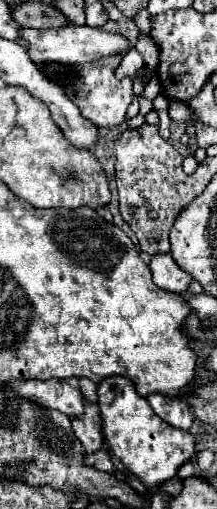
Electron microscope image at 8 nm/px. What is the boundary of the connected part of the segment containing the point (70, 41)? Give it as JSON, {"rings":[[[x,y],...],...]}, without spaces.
{"rings":[[[70,24],[66,28],[60,28],[60,30],[44,30],[44,32],[24,28],[20,34],[30,44],[28,56],[34,62],[52,60],[52,62],[60,62],[60,64],[86,64],[86,62],[94,62],[102,56],[114,56],[118,52],[126,54],[130,48],[134,48],[130,44],[130,40],[124,38],[122,34],[118,34],[118,32],[106,32],[106,30],[100,30],[100,28],[74,26],[74,24]]]}

